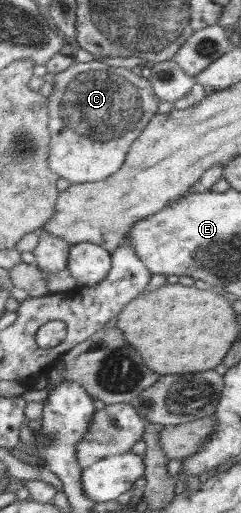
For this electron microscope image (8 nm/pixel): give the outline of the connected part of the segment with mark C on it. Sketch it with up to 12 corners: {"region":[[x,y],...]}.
{"region":[[99,58],[54,75],[50,164],[117,173],[159,111],[150,78]]}

